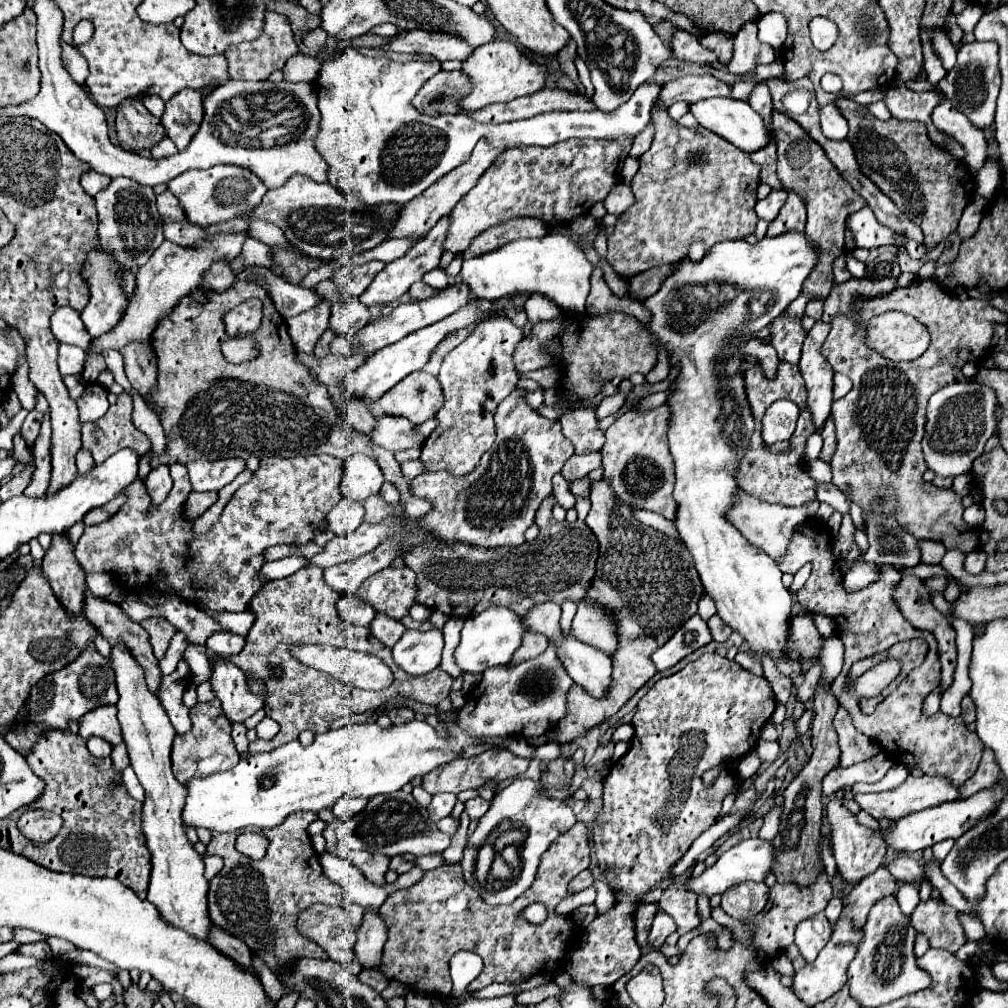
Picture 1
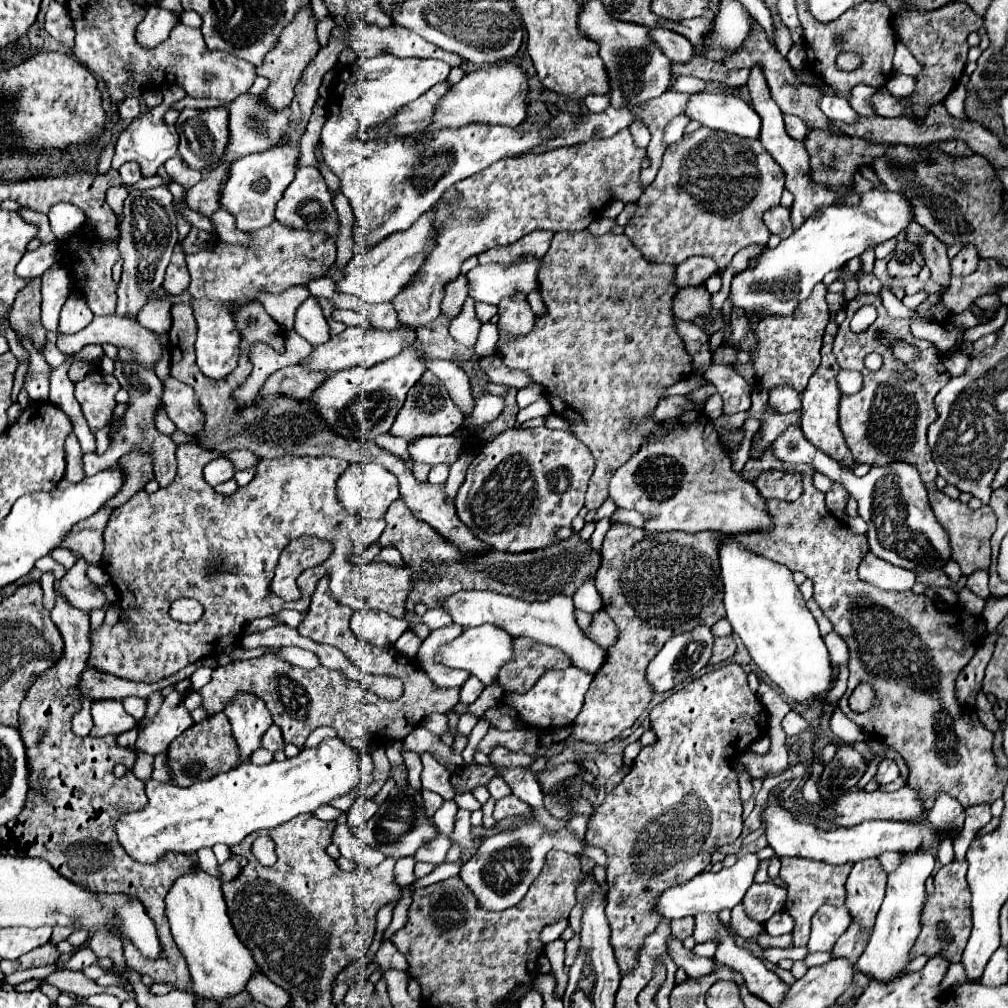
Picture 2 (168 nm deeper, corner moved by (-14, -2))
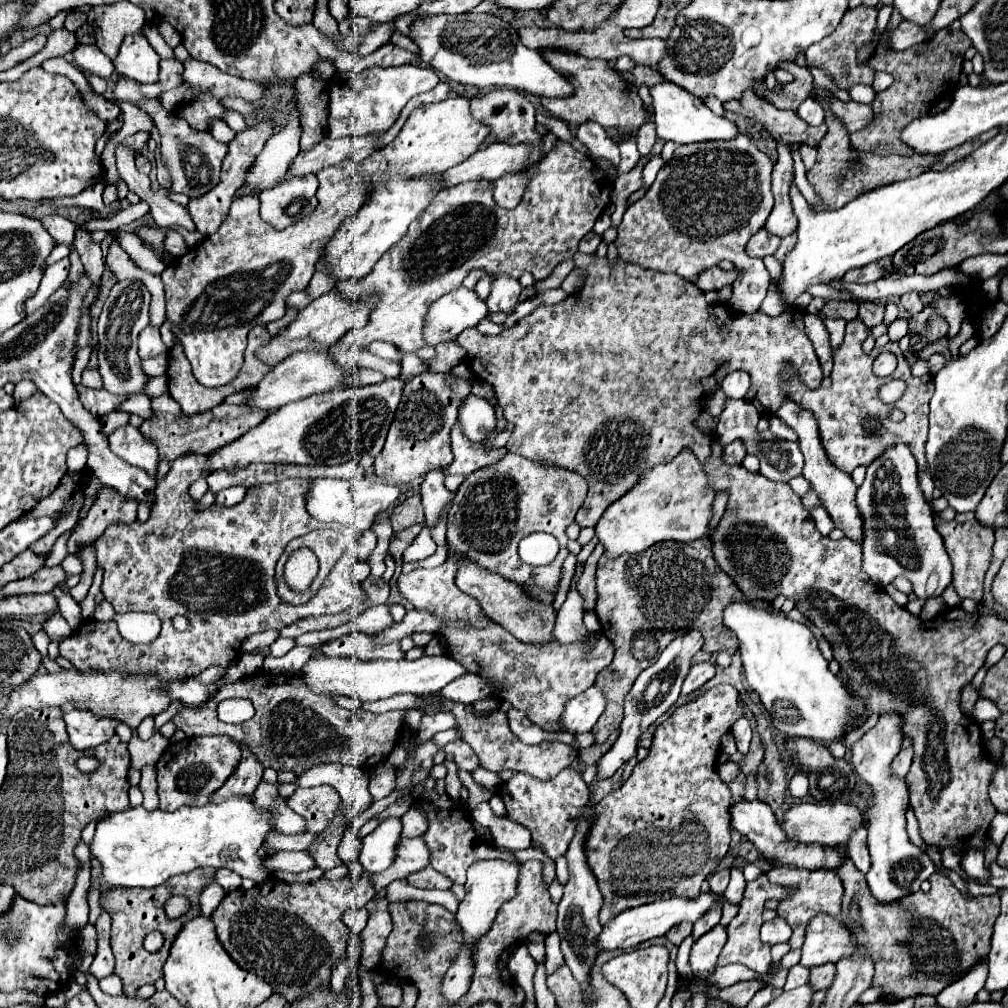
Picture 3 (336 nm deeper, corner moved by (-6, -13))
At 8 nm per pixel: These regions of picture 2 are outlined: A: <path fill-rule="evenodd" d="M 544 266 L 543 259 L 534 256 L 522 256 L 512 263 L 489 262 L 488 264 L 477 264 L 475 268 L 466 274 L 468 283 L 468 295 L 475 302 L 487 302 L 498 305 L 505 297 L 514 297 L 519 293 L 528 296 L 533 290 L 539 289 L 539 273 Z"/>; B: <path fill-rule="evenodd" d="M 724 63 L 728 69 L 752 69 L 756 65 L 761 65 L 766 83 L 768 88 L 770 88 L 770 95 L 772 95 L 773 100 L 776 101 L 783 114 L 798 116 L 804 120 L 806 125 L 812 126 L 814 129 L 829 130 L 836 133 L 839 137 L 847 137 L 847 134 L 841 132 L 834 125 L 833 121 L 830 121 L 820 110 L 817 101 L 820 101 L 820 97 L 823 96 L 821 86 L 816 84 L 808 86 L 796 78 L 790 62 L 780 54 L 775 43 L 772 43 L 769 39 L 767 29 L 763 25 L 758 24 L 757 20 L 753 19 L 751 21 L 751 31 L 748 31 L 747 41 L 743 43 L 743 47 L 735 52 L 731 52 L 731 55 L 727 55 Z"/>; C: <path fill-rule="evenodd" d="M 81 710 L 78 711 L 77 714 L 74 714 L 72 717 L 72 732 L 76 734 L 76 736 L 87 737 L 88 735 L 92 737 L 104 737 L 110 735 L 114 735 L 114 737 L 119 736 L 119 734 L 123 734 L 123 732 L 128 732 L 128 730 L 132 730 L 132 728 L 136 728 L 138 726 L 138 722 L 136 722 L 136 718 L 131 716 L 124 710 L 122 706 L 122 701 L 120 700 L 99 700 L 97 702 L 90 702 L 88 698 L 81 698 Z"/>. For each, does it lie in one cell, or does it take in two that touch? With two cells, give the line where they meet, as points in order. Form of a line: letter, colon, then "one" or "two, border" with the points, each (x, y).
A: one
B: one
C: two, border (92, 702), (90, 704), (90, 715), (93, 725), (89, 734)

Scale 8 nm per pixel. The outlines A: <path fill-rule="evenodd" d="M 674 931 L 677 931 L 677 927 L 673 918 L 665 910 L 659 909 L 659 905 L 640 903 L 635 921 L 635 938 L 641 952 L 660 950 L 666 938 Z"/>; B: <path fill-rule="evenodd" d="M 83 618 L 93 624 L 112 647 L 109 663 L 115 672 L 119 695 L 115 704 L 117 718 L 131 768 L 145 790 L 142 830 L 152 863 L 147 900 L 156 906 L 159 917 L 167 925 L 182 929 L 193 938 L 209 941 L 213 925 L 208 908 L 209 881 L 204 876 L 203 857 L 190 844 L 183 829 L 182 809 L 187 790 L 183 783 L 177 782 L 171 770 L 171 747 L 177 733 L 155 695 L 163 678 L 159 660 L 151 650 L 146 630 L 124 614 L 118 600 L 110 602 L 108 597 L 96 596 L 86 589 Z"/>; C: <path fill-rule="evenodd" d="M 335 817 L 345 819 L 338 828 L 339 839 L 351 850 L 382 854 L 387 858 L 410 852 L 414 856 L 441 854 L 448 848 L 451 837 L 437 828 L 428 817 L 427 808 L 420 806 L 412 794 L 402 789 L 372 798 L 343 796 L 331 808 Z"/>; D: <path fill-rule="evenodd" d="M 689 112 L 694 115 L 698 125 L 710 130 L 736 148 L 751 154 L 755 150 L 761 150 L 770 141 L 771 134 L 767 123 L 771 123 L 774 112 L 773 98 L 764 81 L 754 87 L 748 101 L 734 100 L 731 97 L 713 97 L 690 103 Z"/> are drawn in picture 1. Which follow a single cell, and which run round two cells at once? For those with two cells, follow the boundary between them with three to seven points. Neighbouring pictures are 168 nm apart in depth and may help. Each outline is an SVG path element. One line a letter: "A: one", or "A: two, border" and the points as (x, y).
A: two, border (659, 909), (654, 914), (649, 928), (648, 943), (641, 948)
B: two, border (112, 647), (119, 644), (126, 649), (143, 671), (145, 684), (154, 693)
C: two, border (369, 798), (360, 811), (345, 819)
D: two, border (747, 101), (756, 112), (766, 123)

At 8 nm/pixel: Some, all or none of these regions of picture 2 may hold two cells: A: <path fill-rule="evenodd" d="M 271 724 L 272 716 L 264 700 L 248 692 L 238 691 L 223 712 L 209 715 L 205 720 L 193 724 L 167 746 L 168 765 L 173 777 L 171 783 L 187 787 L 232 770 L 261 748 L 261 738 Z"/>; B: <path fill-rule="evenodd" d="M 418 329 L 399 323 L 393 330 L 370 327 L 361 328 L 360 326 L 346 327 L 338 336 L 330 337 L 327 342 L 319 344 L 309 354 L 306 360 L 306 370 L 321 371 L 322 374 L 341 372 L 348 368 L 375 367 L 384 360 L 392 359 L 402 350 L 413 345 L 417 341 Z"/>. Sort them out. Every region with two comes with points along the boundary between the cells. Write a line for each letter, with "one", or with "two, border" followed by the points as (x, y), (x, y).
A: two, border (223, 710), (231, 725), (231, 732), (242, 761)
B: one

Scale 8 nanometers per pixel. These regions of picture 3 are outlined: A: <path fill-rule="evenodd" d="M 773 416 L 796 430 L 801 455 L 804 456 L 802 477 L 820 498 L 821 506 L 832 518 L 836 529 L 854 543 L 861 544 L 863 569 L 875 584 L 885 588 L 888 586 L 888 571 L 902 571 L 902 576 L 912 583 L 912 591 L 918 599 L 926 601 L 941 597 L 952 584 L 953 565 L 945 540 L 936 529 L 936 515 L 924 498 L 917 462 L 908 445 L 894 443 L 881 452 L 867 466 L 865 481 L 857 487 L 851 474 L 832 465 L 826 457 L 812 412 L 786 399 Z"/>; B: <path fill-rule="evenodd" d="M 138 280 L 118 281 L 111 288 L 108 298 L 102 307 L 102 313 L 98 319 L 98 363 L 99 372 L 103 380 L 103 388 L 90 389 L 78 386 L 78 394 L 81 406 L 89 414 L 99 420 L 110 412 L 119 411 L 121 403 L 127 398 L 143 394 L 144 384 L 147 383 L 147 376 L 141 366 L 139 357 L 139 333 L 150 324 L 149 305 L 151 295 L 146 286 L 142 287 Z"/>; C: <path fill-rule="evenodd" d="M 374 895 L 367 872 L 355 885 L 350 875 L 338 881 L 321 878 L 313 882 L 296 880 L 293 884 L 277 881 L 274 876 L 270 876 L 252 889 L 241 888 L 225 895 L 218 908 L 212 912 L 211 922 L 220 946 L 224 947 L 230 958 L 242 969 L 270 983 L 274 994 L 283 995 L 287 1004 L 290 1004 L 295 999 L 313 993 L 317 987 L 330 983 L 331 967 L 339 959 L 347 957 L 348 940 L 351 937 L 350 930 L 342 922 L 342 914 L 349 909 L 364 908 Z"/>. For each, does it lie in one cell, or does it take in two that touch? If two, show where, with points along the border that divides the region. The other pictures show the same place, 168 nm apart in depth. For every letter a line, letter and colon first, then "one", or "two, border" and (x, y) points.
A: two, border (858, 487), (855, 494), (855, 503), (862, 520), (863, 538), (860, 541), (861, 543)
B: two, border (103, 388), (113, 393), (124, 394), (127, 397)
C: one

